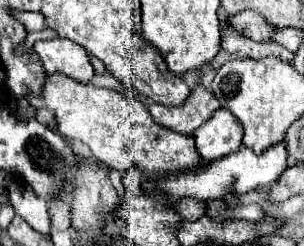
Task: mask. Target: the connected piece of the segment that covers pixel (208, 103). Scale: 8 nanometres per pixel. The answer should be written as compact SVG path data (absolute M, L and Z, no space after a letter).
M198 85L182 107L164 107L164 105L152 103L148 109L156 123L176 133L192 137L194 129L200 127L204 121L208 121L212 117L212 111L220 109L220 103L210 91Z

